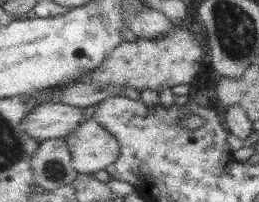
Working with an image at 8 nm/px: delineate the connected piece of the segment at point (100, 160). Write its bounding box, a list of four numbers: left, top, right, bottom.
[68,119,120,175]

